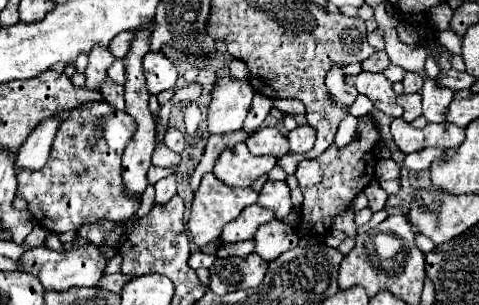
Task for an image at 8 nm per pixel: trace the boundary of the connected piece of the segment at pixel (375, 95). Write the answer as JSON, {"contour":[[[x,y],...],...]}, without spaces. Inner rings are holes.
{"contour":[[[361,72],[357,76],[347,76],[347,84],[355,86],[357,92],[365,94],[377,110],[399,118],[403,114],[403,108],[395,104],[397,94],[391,88],[391,82],[383,74],[373,74],[373,72]]]}

